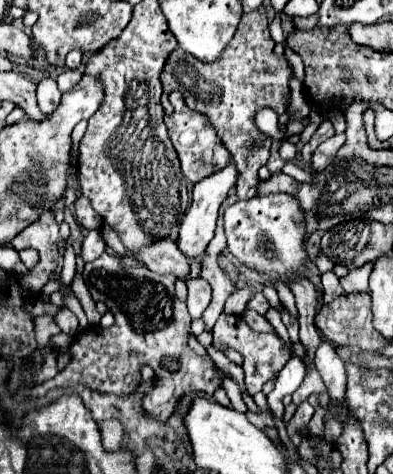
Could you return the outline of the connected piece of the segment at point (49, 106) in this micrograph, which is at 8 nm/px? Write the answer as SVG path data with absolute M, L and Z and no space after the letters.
M46 77L46 79L42 79L42 81L38 83L36 97L38 97L40 111L42 111L42 113L52 113L52 111L58 107L62 93L60 93L56 81L50 79L50 77Z

